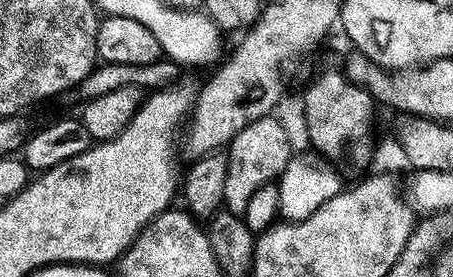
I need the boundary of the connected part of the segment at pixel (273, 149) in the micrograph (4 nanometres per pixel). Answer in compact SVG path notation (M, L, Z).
M266 117L259 121L251 121L234 137L227 148L229 168L227 169L227 185L225 186L224 206L234 215L244 216L247 201L251 201L251 193L263 185L280 180L285 166L291 158L289 151L289 135L277 117Z

